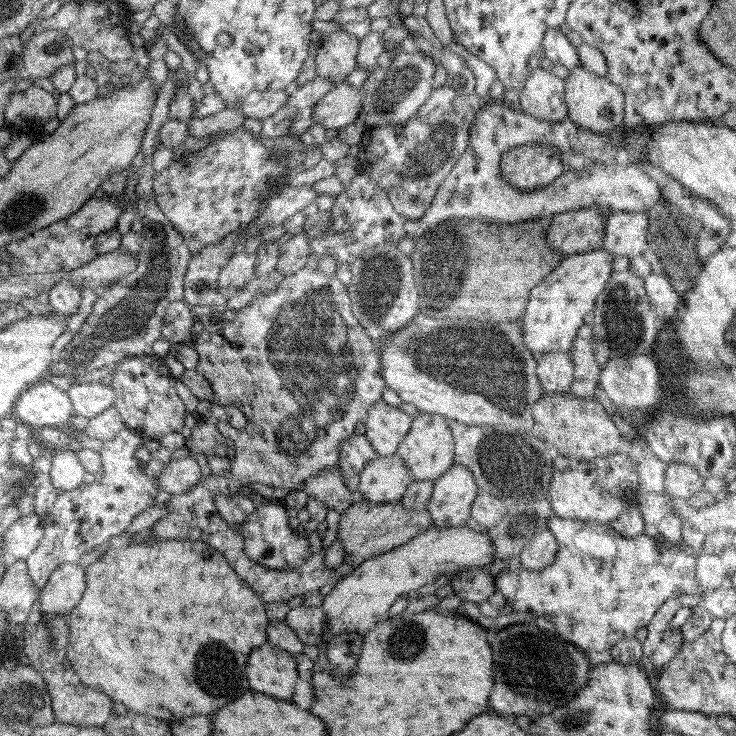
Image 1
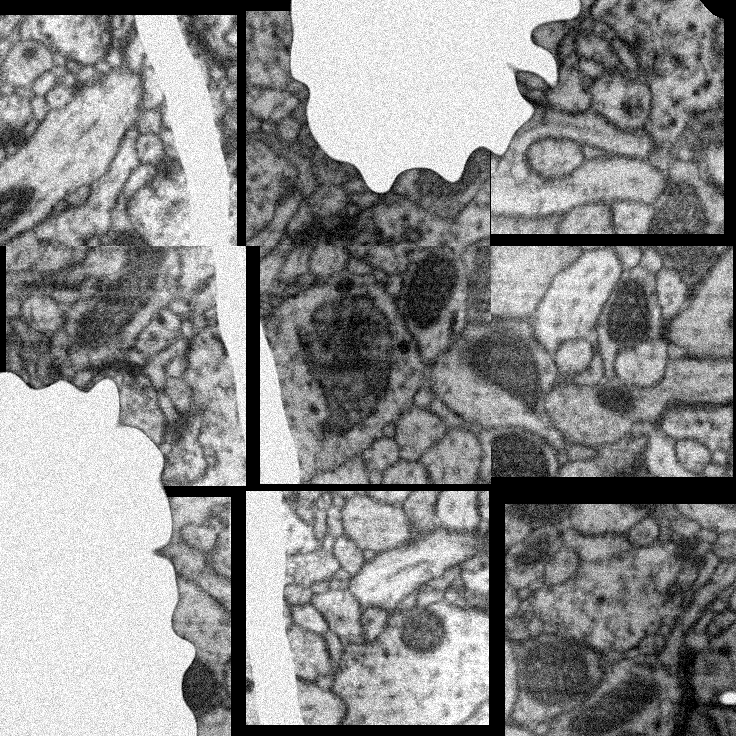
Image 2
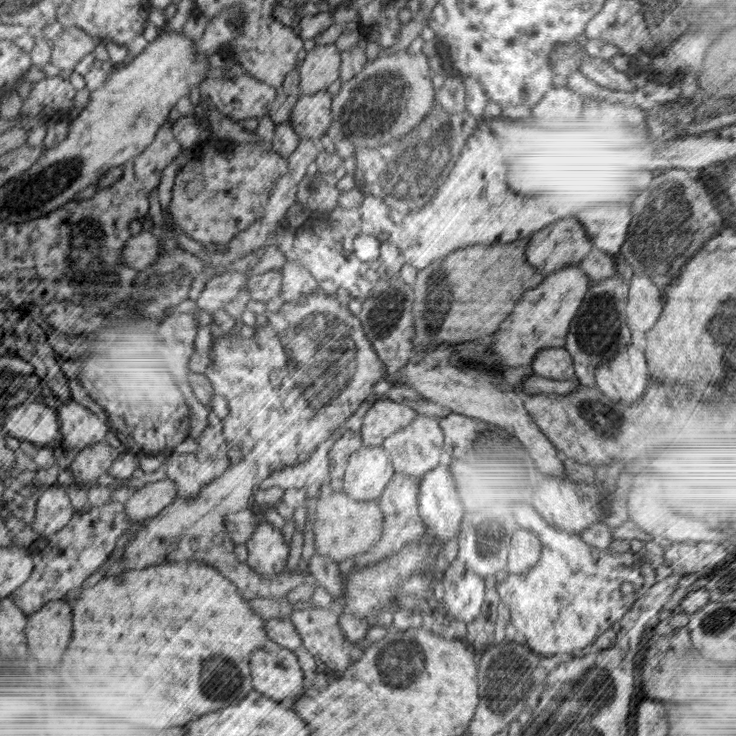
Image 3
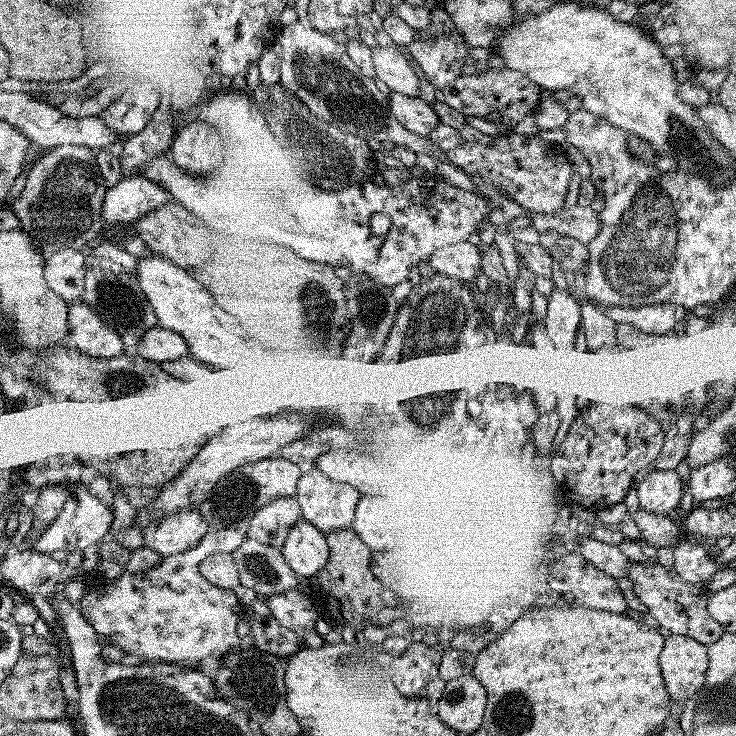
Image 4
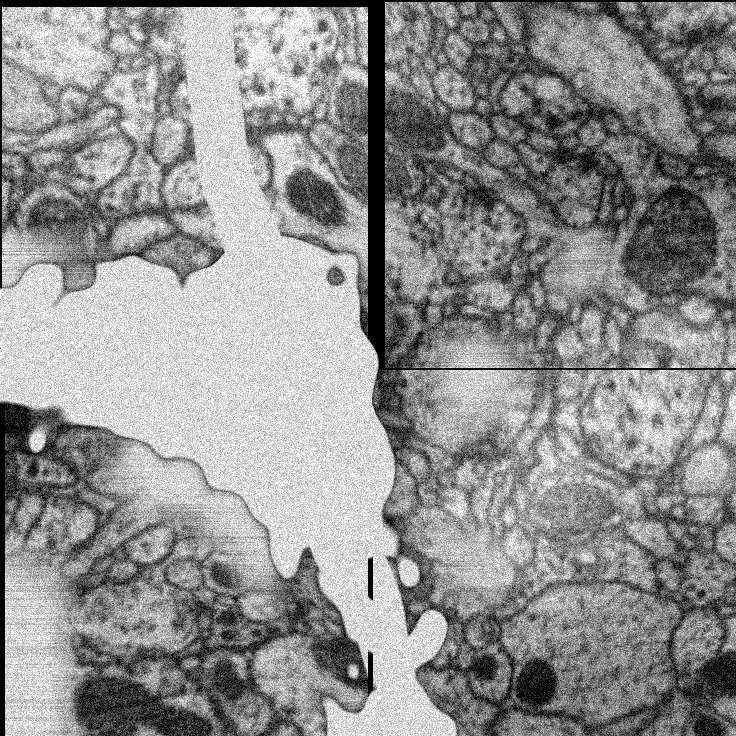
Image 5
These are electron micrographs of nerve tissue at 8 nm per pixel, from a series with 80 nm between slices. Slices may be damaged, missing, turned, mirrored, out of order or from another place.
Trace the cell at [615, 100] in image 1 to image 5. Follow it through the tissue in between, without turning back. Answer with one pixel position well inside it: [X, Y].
[92, 168]

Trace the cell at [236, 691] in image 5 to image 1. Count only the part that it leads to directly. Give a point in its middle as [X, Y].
[534, 671]

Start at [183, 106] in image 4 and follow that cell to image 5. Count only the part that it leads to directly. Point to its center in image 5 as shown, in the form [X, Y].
[169, 142]

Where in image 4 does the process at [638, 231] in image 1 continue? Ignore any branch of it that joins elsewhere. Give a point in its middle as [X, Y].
[133, 196]

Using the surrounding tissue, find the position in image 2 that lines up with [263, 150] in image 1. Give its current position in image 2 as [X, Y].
[284, 152]

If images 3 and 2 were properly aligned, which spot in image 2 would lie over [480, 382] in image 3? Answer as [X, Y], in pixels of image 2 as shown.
[502, 385]

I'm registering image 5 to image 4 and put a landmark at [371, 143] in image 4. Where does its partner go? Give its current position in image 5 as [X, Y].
[420, 157]

